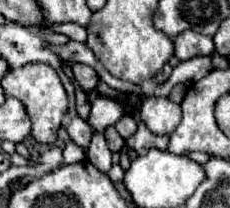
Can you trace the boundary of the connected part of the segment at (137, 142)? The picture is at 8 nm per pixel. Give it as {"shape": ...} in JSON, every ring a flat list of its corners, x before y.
{"shape":[[139,123,139,129,133,137,127,139,127,147,129,149,135,149,139,155,145,155,145,151,157,147,157,149,167,149,167,143,169,139,167,137,161,137,161,135,153,135,145,123]]}

